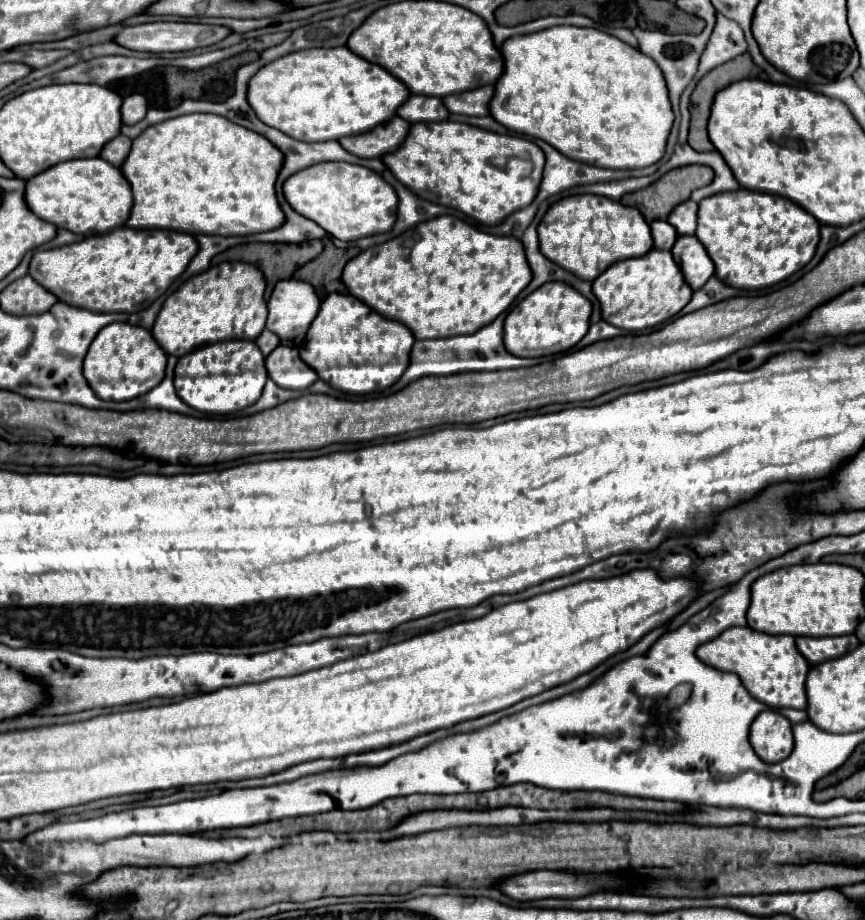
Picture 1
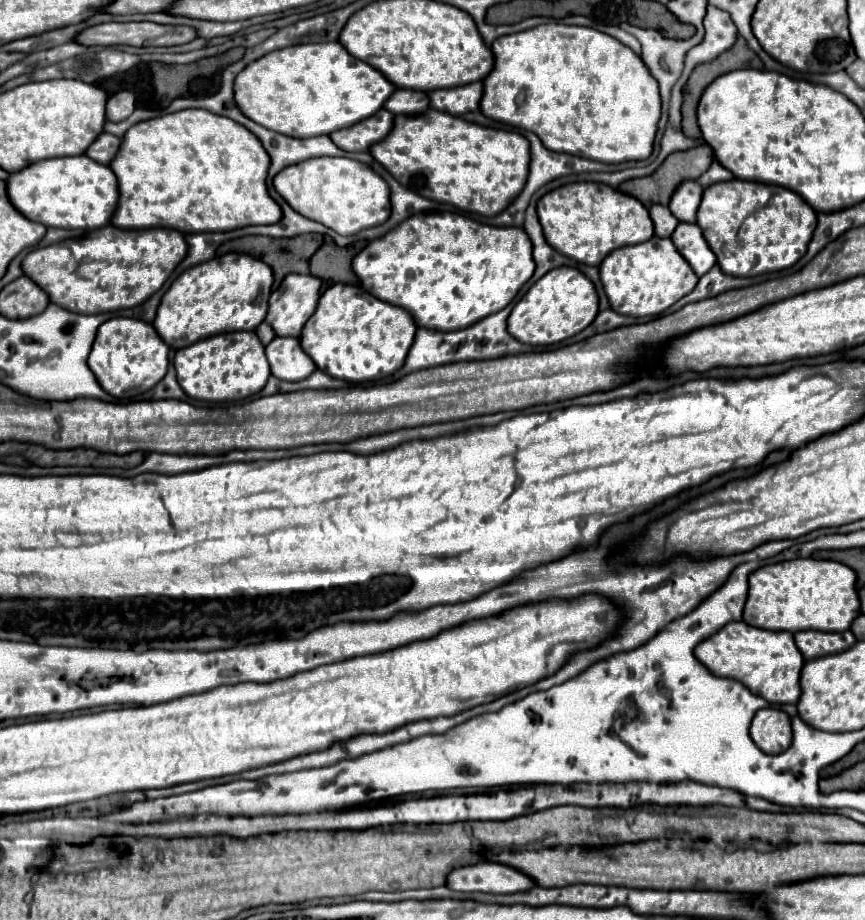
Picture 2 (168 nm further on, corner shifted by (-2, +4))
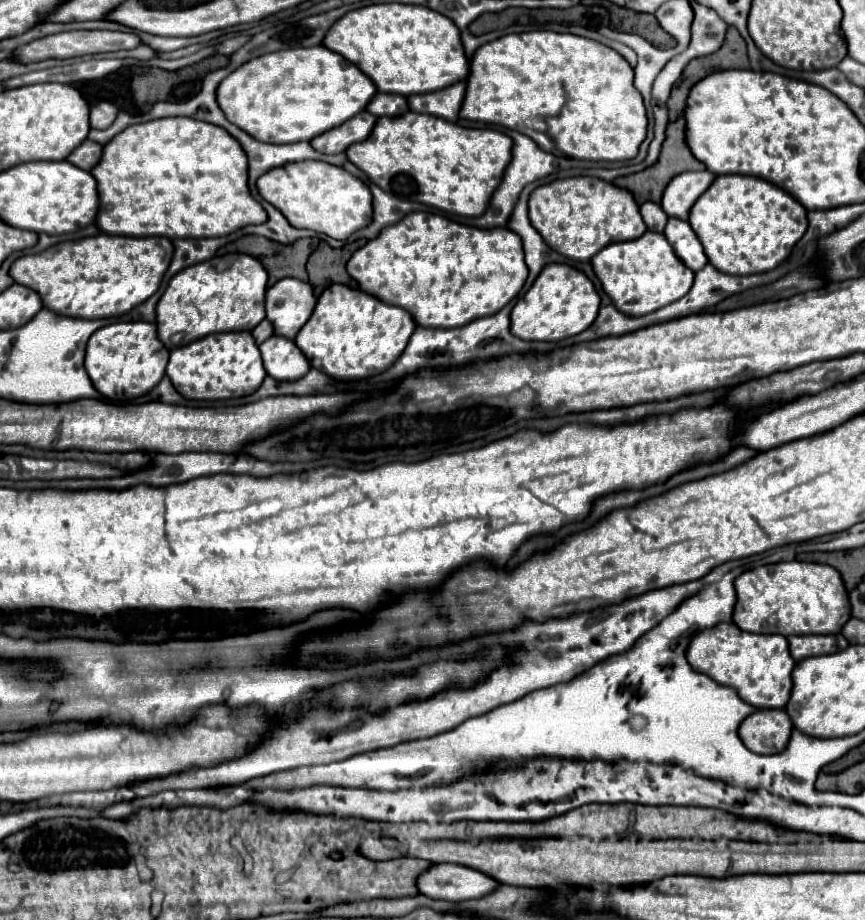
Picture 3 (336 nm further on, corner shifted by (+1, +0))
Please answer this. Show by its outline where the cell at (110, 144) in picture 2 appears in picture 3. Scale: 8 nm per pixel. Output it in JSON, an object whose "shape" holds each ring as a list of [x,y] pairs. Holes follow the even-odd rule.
{"shape":[[[84,140],[84,144],[80,144],[80,148],[76,148],[76,150],[72,150],[66,160],[76,164],[78,168],[92,170],[98,164],[100,156],[102,156],[102,146],[94,144],[92,140]]]}

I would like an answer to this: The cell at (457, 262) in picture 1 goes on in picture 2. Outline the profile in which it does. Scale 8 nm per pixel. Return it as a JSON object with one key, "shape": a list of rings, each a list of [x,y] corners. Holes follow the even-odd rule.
{"shape":[[[425,212],[407,218],[385,236],[373,240],[355,256],[353,270],[367,292],[387,304],[407,310],[417,326],[449,332],[463,330],[477,320],[503,310],[517,296],[519,288],[535,272],[531,248],[531,240],[523,228],[497,228],[459,212]]]}

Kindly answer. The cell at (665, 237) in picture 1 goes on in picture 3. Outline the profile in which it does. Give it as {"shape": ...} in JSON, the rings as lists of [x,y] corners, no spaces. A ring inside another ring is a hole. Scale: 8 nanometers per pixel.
{"shape":[[[644,202],[640,206],[640,214],[642,214],[648,230],[652,230],[652,232],[664,232],[664,226],[668,222],[668,216],[662,210],[660,204],[656,204],[656,202]]]}

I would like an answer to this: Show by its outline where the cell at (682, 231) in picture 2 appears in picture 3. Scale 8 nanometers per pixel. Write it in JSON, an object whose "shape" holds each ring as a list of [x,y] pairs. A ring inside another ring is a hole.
{"shape":[[[668,220],[666,228],[664,228],[664,236],[670,242],[670,246],[674,248],[676,256],[694,272],[698,272],[700,268],[704,268],[708,264],[706,254],[702,250],[702,244],[696,236],[696,232],[692,230],[692,226],[686,220]]]}

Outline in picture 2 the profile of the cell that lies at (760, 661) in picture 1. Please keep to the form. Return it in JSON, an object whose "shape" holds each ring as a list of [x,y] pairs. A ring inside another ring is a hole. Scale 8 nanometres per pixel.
{"shape":[[[729,622],[711,638],[703,640],[695,648],[695,656],[715,676],[735,678],[743,682],[753,694],[765,698],[771,704],[797,704],[801,696],[799,674],[805,664],[799,648],[795,646],[793,634],[771,632],[741,622]]]}

